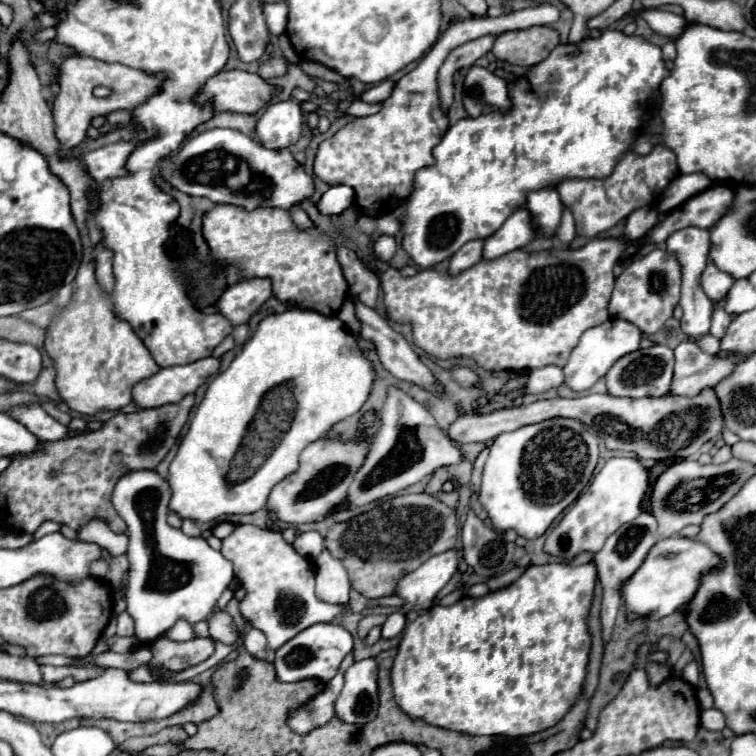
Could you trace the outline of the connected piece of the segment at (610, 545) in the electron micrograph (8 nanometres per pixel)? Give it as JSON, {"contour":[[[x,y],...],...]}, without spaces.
{"contour":[[[640,512],[640,514],[646,514],[646,516],[638,516],[636,520],[628,522],[628,524],[622,524],[604,544],[604,548],[594,556],[596,560],[596,568],[598,568],[598,578],[602,582],[602,588],[604,588],[604,596],[602,596],[602,608],[600,608],[600,620],[602,620],[602,636],[604,636],[604,642],[610,640],[612,636],[612,626],[614,626],[614,620],[616,620],[616,614],[618,614],[618,608],[620,608],[620,586],[624,580],[628,580],[636,568],[644,562],[648,550],[660,540],[656,528],[656,518],[650,514],[650,512]]]}

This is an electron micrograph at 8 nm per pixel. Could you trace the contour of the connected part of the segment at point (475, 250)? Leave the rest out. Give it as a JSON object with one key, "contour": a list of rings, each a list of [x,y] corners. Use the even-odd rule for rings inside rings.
{"contour":[[[472,240],[472,242],[464,244],[464,246],[452,256],[448,272],[450,272],[450,274],[460,274],[462,270],[466,270],[466,268],[474,266],[476,262],[480,262],[480,260],[482,260],[482,246],[484,246],[482,240]]]}

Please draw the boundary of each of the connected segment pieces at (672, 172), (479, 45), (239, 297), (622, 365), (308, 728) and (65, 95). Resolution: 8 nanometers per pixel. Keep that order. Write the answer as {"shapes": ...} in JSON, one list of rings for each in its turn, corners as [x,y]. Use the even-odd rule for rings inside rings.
{"shapes":[[[[664,144],[654,146],[654,150],[646,156],[628,152],[616,164],[614,172],[604,180],[564,180],[556,186],[562,204],[566,204],[576,220],[576,232],[580,236],[594,238],[598,232],[606,232],[608,228],[616,226],[622,218],[632,214],[634,210],[654,204],[660,200],[666,186],[678,176],[678,164],[672,150]],[[658,188],[658,192],[656,192]]],[[[482,36],[476,40],[470,40],[458,48],[454,48],[446,62],[442,64],[440,72],[438,72],[438,88],[440,88],[440,104],[444,110],[450,108],[452,104],[452,94],[454,94],[454,84],[452,84],[452,76],[456,70],[460,68],[468,68],[472,66],[480,56],[484,56],[486,52],[492,50],[496,36]]],[[[268,278],[244,280],[226,288],[218,298],[216,308],[232,324],[246,324],[248,318],[272,296],[272,284]]],[[[654,344],[646,350],[630,352],[628,356],[622,356],[616,360],[616,364],[608,370],[606,388],[610,396],[630,396],[630,398],[660,398],[668,392],[672,382],[672,370],[674,370],[674,354],[668,346]]],[[[352,654],[346,656],[342,660],[336,676],[326,682],[326,688],[324,688],[324,692],[320,692],[320,696],[314,696],[312,700],[308,700],[288,712],[288,726],[296,734],[308,734],[308,732],[312,732],[312,728],[318,728],[320,724],[328,724],[328,720],[332,720],[334,702],[340,696],[340,690],[344,684],[344,672],[352,662],[354,662]]],[[[64,56],[64,60],[58,66],[60,92],[58,96],[54,96],[54,106],[52,106],[52,114],[56,122],[56,136],[62,144],[60,152],[66,154],[72,146],[78,146],[86,138],[88,122],[94,116],[102,116],[102,114],[122,110],[122,108],[132,110],[148,102],[152,96],[156,96],[156,92],[160,92],[160,86],[164,84],[166,78],[168,78],[166,72],[148,74],[144,70],[134,70],[116,62],[102,62],[90,56]],[[94,86],[110,86],[114,94],[108,98],[96,98],[92,94]]]]}

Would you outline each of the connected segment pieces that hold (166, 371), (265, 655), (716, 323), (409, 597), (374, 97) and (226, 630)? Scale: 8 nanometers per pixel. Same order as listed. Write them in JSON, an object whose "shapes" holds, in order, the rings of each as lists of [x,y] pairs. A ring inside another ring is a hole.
{"shapes":[[[[208,356],[186,366],[160,368],[154,376],[150,376],[148,380],[140,380],[140,384],[132,388],[132,402],[142,410],[180,402],[184,396],[194,394],[208,376],[216,374],[218,366],[220,360]]],[[[250,628],[246,634],[244,634],[244,648],[258,660],[264,660],[264,662],[272,662],[274,660],[274,650],[268,648],[266,644],[266,636],[256,630],[256,628]]],[[[718,300],[714,304],[714,312],[712,312],[712,326],[710,326],[710,334],[716,338],[722,338],[728,324],[732,322],[732,316],[728,312],[724,312],[724,300]]],[[[448,550],[432,556],[418,570],[404,576],[396,586],[396,594],[406,600],[402,612],[432,608],[436,594],[450,582],[456,570],[458,552]]],[[[384,80],[384,82],[378,82],[378,84],[370,86],[368,90],[364,90],[364,92],[360,94],[360,100],[368,102],[368,104],[384,102],[384,100],[390,96],[392,88],[394,88],[394,82],[392,82],[392,80]]],[[[218,610],[208,618],[208,628],[210,628],[210,636],[214,640],[220,640],[228,646],[238,644],[238,640],[240,640],[238,628],[232,626],[232,616],[226,614],[224,610]]]]}

